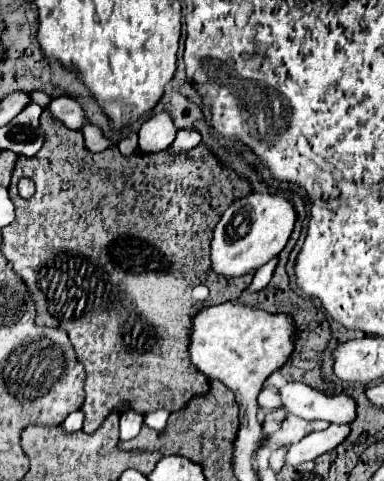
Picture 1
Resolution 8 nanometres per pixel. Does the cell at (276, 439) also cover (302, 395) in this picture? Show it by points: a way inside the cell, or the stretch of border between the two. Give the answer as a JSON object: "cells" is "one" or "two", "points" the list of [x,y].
{"cells":"two","points":[[287,415],[293,414],[294,416],[299,416],[304,420],[328,421],[330,423]]}

